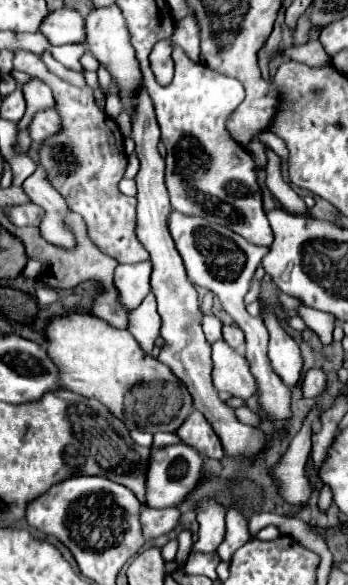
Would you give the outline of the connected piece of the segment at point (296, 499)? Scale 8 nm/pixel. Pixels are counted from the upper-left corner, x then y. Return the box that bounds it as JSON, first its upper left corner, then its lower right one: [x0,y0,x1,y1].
[273,406,321,508]

